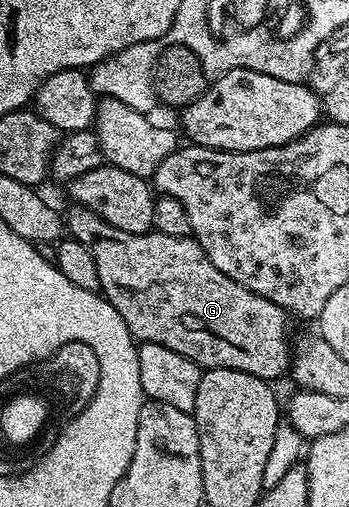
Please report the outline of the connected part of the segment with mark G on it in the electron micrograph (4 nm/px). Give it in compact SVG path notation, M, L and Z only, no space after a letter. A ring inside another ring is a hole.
M74 205L71 208L71 211L64 215L65 230L68 232L69 238L80 241L80 245L84 245L84 249L88 249L88 253L92 253L92 257L96 257L96 273L100 273L101 294L106 296L106 300L110 302L112 309L116 309L116 313L120 313L120 317L124 317L124 325L128 325L130 334L138 343L164 345L168 349L172 349L172 353L180 353L184 357L188 357L203 369L212 367L240 369L244 373L252 373L252 377L260 377L267 381L275 381L274 379L280 378L285 371L287 374L292 363L292 343L291 340L286 340L287 311L280 305L252 293L244 285L232 281L232 277L224 277L224 273L220 273L220 269L216 269L216 265L212 265L212 261L208 261L204 249L194 238L172 237L153 229L144 232L142 235L124 233L124 229L116 229L116 225L108 225L108 221L104 221L104 217L92 213L90 207Z

